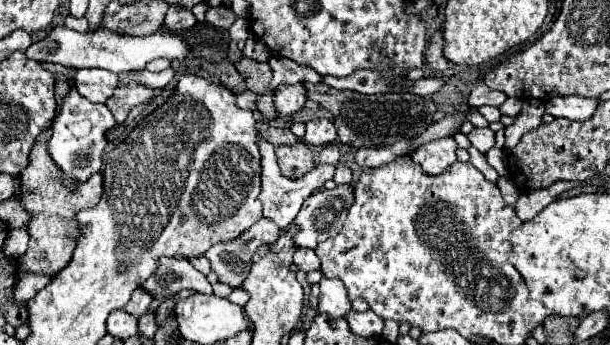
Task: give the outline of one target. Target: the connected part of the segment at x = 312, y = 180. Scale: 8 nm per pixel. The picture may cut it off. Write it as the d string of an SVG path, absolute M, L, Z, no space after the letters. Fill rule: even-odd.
M265 139L259 141L259 151L261 151L261 169L263 169L263 175L261 175L261 195L259 195L259 201L263 203L263 217L269 217L277 223L277 227L285 229L299 213L303 201L317 189L323 187L323 183L327 179L333 177L333 171L335 171L335 165L317 165L313 171L307 173L307 177L301 177L301 179L287 179L281 175L279 167L277 167L277 157L273 153L273 145L267 143Z

